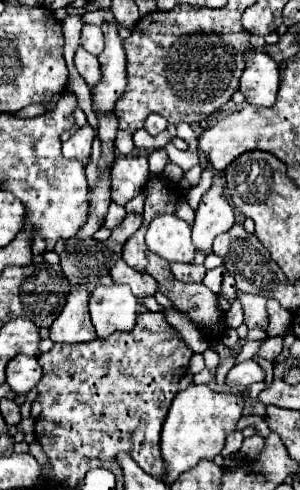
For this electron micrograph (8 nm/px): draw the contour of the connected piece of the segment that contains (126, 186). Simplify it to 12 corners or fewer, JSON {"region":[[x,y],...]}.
{"region":[[119,156],[111,200],[125,206],[149,178],[147,158]]}

